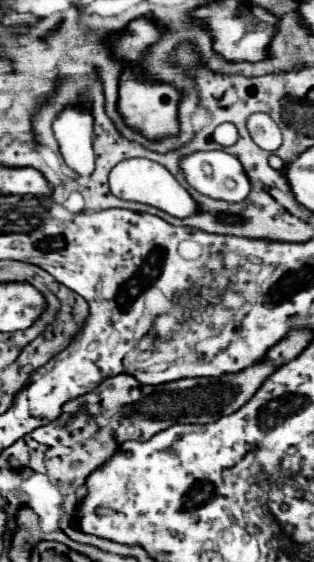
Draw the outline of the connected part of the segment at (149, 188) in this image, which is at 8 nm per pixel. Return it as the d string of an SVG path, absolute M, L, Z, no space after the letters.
M125 159L125 161L121 161L109 173L109 185L111 185L111 193L119 199L147 203L147 205L159 207L159 209L167 211L169 215L175 215L181 219L189 217L197 211L197 203L187 193L187 189L183 185L179 185L179 181L163 165L159 165L151 159Z

